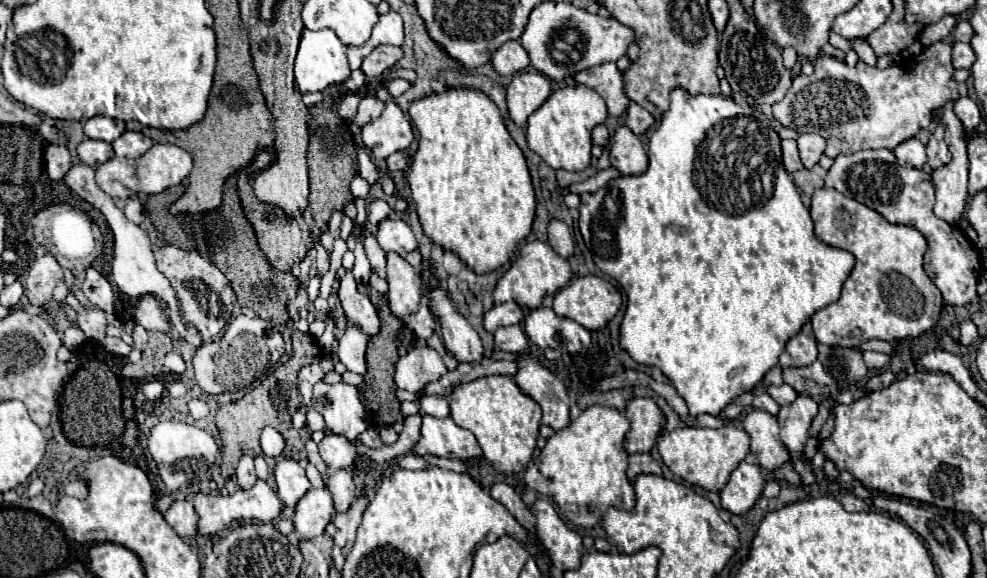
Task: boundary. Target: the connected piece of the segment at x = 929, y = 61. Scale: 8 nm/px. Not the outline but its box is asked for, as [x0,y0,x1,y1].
[773,43,967,157]

